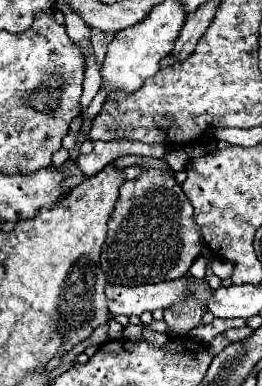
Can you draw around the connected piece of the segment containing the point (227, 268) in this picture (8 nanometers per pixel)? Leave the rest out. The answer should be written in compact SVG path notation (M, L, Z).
M214 258L214 260L210 262L210 266L212 266L212 272L214 272L218 278L230 278L230 276L232 276L232 266L230 266L230 262L226 262L226 260L222 260L222 258Z

